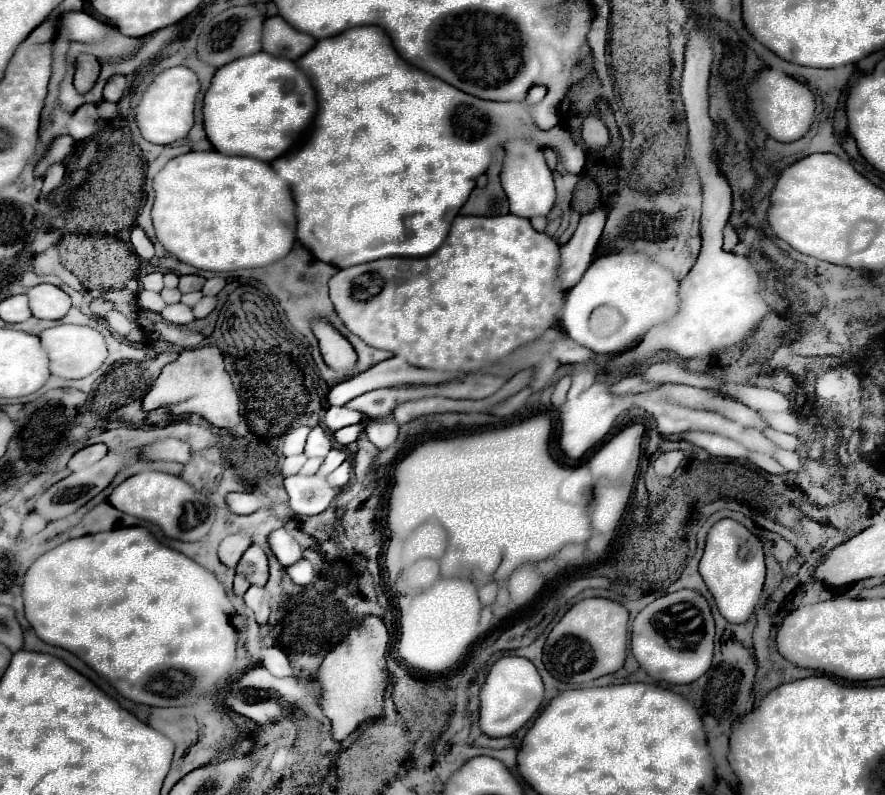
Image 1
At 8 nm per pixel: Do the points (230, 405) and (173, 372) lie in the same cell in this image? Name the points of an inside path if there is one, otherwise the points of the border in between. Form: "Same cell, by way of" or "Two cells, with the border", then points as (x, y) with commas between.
Same cell, by way of (202, 389)

